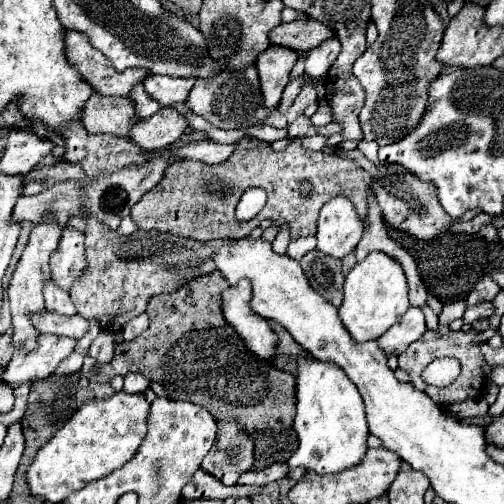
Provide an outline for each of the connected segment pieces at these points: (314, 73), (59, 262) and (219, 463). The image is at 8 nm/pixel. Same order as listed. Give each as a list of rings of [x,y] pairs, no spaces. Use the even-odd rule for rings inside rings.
[[[330,38],[304,54],[306,54],[306,74],[310,78],[324,78],[332,66],[332,62],[340,54],[340,42],[338,42],[338,38]]]
[[[70,226],[62,230],[60,244],[50,260],[52,280],[62,286],[64,290],[70,290],[72,282],[82,274],[84,270],[84,232],[78,232]]]
[[[220,420],[216,444],[202,460],[202,470],[218,478],[222,484],[236,484],[238,478],[252,468],[254,440],[252,434],[240,428],[236,420]]]

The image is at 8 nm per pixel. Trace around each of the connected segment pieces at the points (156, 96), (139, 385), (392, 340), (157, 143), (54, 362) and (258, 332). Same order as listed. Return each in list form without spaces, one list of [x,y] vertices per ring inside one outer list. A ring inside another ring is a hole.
[[[148,76],[144,78],[144,90],[152,100],[162,106],[170,106],[176,102],[186,102],[190,88],[194,86],[194,78],[172,78],[172,76]]]
[[[126,374],[124,376],[124,390],[126,392],[136,392],[136,394],[140,394],[140,392],[144,392],[146,388],[148,388],[148,384],[150,384],[150,380],[148,378],[144,378],[142,374]]]
[[[410,306],[404,316],[398,318],[398,322],[378,338],[378,346],[388,354],[400,354],[404,348],[408,348],[412,342],[416,342],[426,332],[424,314],[420,308]]]
[[[162,108],[150,118],[140,118],[130,132],[130,140],[144,152],[154,152],[176,142],[186,128],[188,120],[184,116],[172,108]]]
[[[40,334],[32,352],[24,348],[14,350],[10,364],[2,374],[2,380],[10,386],[18,386],[32,380],[46,380],[54,374],[58,364],[74,352],[74,346],[76,340],[68,340],[68,336]]]
[[[242,280],[238,286],[224,290],[222,298],[222,310],[228,324],[236,328],[236,332],[246,342],[248,350],[252,350],[260,360],[270,362],[276,352],[276,334],[268,328],[266,320],[258,314],[254,314],[248,306],[248,300],[252,296],[248,280]]]

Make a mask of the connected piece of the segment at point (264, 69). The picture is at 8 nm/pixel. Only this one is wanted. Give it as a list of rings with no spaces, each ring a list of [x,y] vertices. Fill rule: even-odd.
[[[270,46],[256,60],[256,70],[260,76],[260,88],[264,96],[264,106],[268,110],[278,108],[284,86],[290,82],[288,74],[294,68],[298,56],[294,50],[284,46]]]

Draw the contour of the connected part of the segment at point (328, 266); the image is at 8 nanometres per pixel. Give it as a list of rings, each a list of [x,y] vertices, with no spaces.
[[[312,250],[300,260],[300,266],[310,286],[338,308],[342,304],[342,284],[344,284],[340,260],[322,254],[318,250]]]

